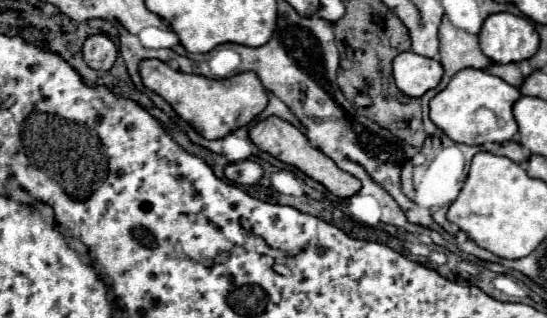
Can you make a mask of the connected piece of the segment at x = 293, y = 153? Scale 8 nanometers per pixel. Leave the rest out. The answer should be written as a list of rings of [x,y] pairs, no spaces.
[[[268,117],[268,119],[260,121],[260,123],[250,131],[250,139],[252,139],[252,143],[254,143],[260,151],[270,153],[272,157],[280,159],[280,161],[286,163],[286,165],[298,167],[302,173],[306,173],[308,177],[312,177],[312,179],[316,179],[318,183],[322,183],[322,185],[324,185],[330,193],[334,193],[336,197],[348,199],[348,197],[356,195],[356,193],[360,191],[360,187],[362,187],[362,183],[360,183],[356,177],[352,177],[350,173],[342,171],[342,169],[340,169],[328,155],[324,155],[320,149],[314,149],[314,147],[308,143],[306,135],[304,135],[298,127],[294,127],[292,123],[288,123],[288,121],[282,121],[282,119],[278,119],[278,117]]]

